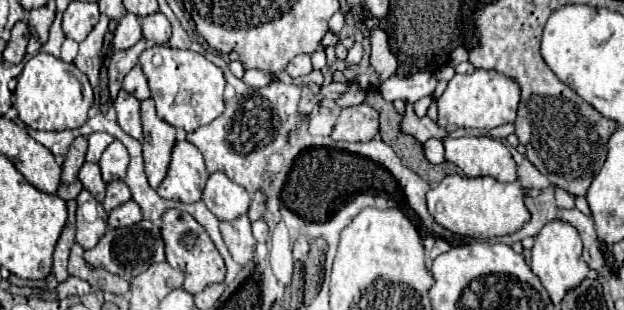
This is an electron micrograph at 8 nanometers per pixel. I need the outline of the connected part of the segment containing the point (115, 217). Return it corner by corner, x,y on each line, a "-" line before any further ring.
133,200
121,204
119,208
115,208
111,214
109,214
109,226
111,228
125,228
125,226
133,226
137,222
143,220
143,214
141,214
141,208
139,204
135,204

